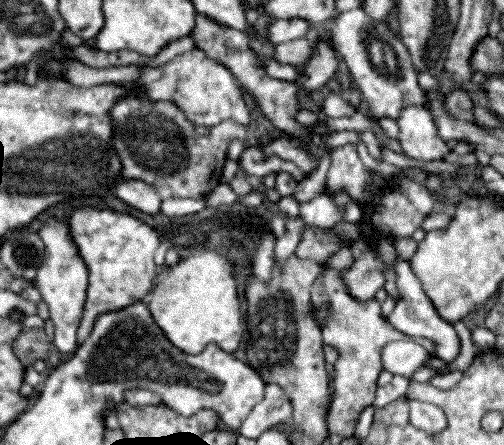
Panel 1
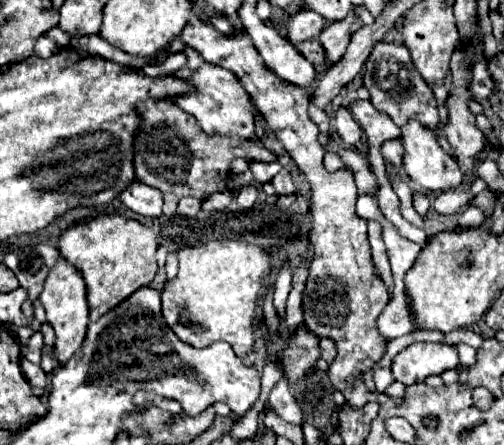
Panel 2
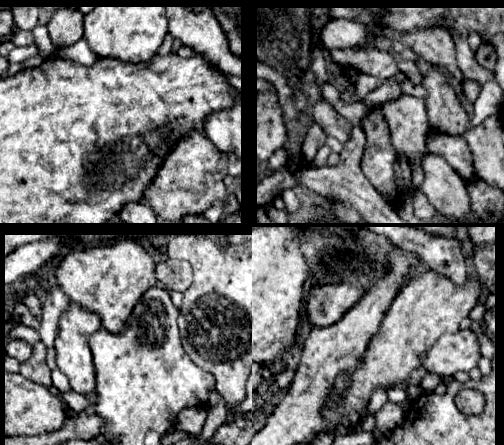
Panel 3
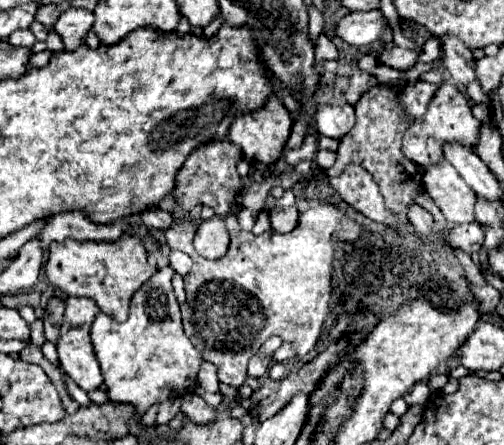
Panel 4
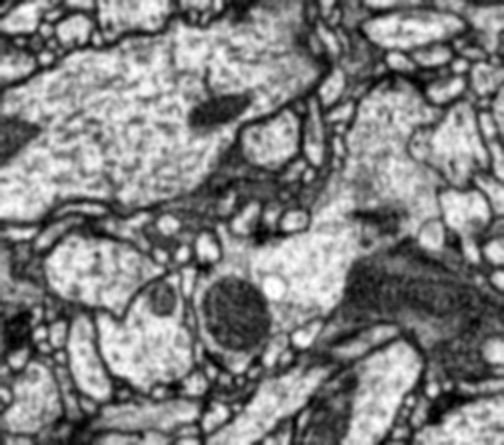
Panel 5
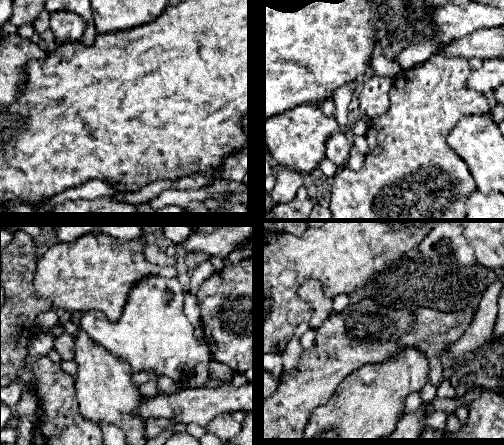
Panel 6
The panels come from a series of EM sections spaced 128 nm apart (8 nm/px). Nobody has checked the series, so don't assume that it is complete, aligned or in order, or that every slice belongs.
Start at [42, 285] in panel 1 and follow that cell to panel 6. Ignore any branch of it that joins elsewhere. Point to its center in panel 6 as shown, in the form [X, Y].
[103, 386]

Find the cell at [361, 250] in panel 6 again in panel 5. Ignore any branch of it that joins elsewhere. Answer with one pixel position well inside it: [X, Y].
[267, 284]

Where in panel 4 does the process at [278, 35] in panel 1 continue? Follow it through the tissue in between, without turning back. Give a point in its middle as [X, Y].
[362, 29]

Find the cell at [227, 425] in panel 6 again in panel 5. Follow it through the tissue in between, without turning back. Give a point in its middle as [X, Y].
[215, 413]

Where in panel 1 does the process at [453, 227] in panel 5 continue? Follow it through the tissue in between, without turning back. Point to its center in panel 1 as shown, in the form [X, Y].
[419, 139]

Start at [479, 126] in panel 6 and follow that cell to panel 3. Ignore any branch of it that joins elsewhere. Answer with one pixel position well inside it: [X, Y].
[445, 114]

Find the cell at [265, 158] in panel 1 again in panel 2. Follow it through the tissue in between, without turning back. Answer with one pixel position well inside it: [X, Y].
[263, 171]

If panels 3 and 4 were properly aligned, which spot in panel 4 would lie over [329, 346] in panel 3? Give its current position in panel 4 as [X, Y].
[339, 342]

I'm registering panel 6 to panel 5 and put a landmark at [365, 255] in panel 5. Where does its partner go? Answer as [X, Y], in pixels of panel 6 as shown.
[377, 247]

